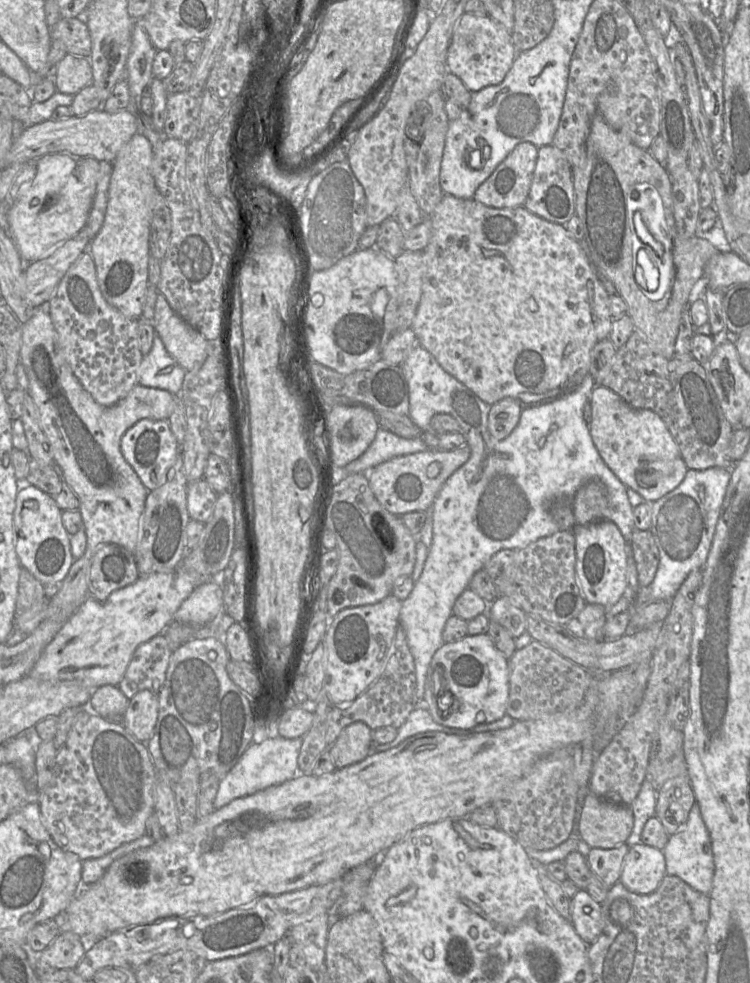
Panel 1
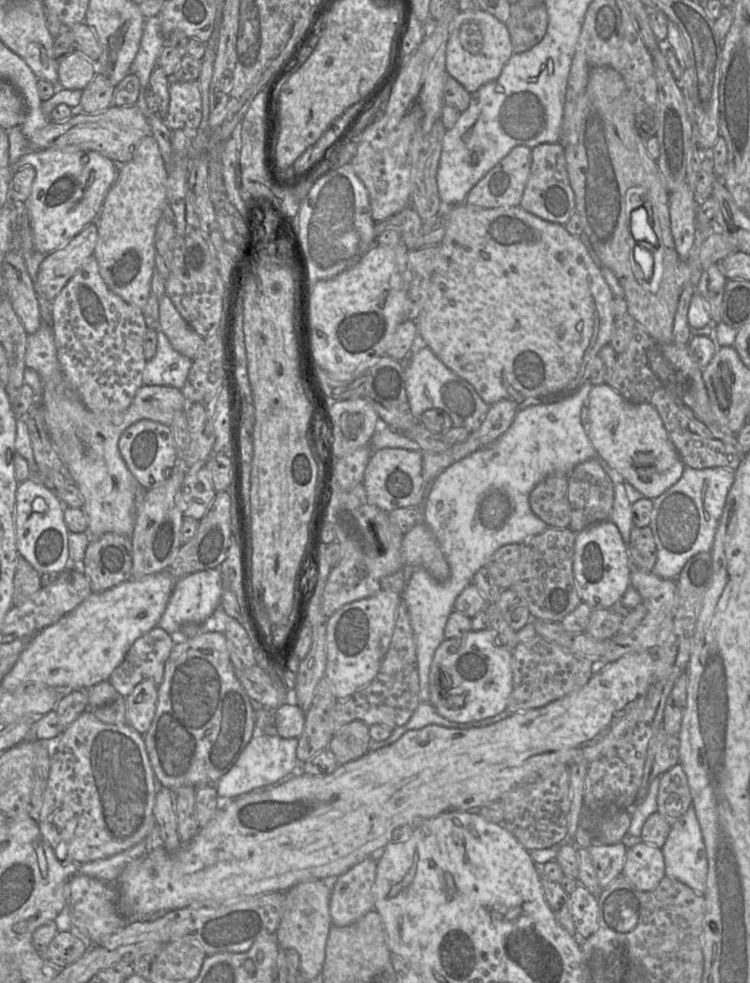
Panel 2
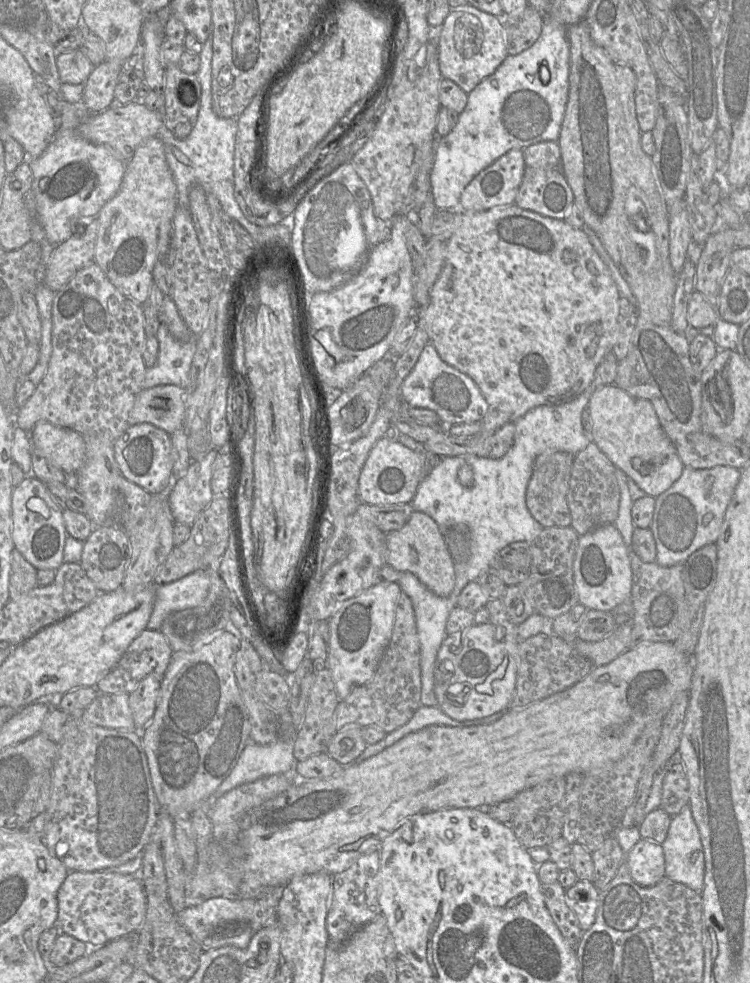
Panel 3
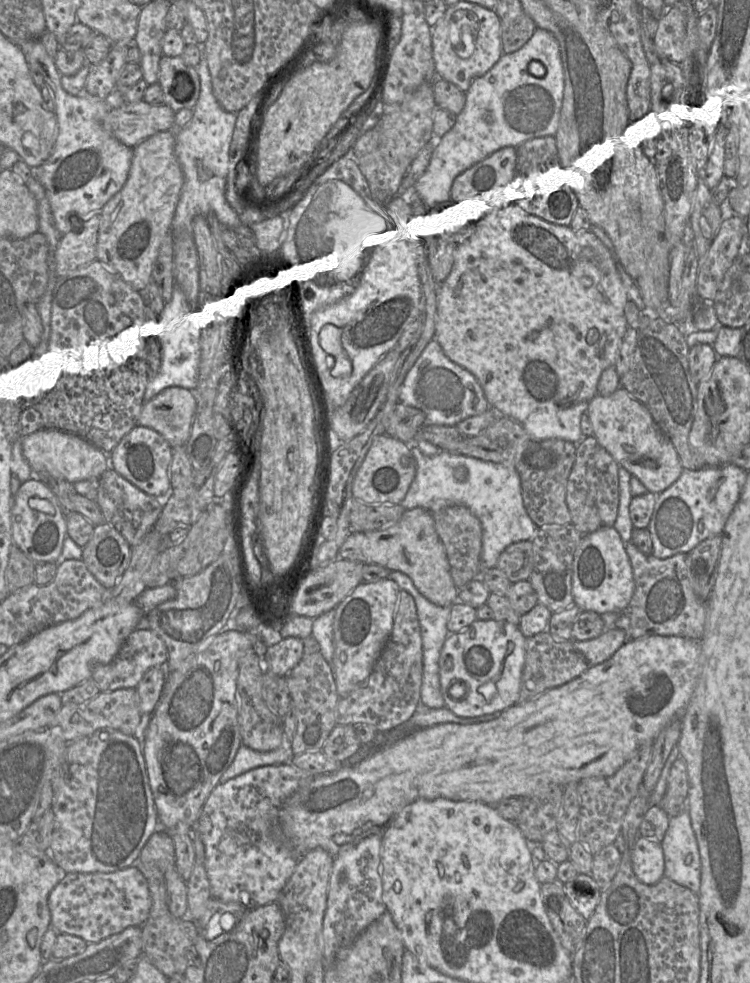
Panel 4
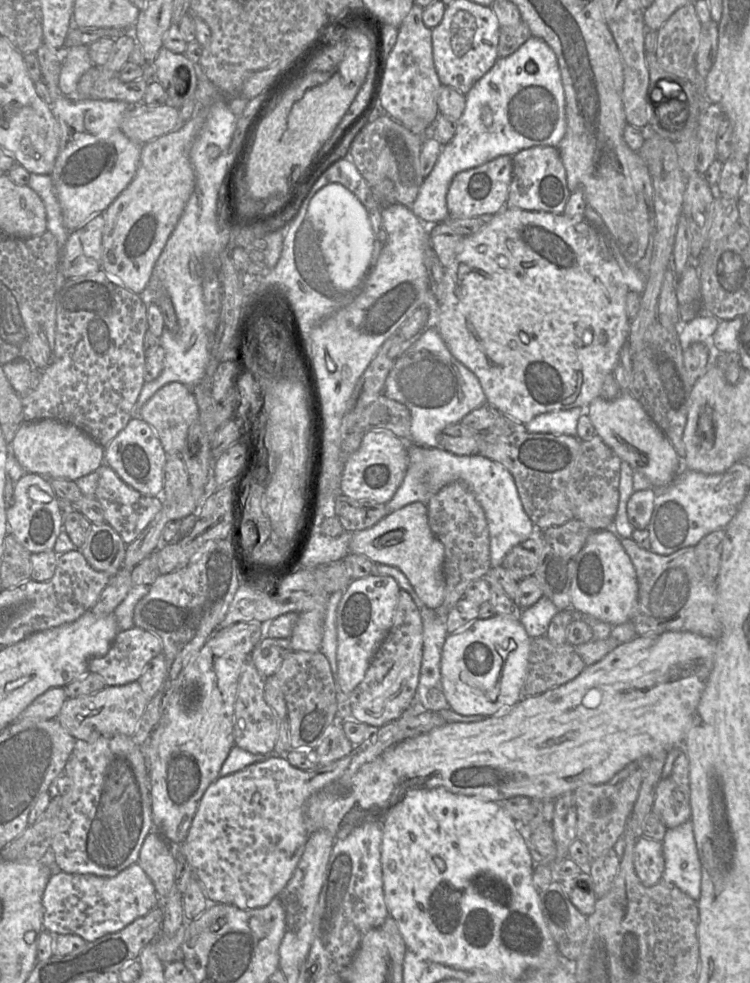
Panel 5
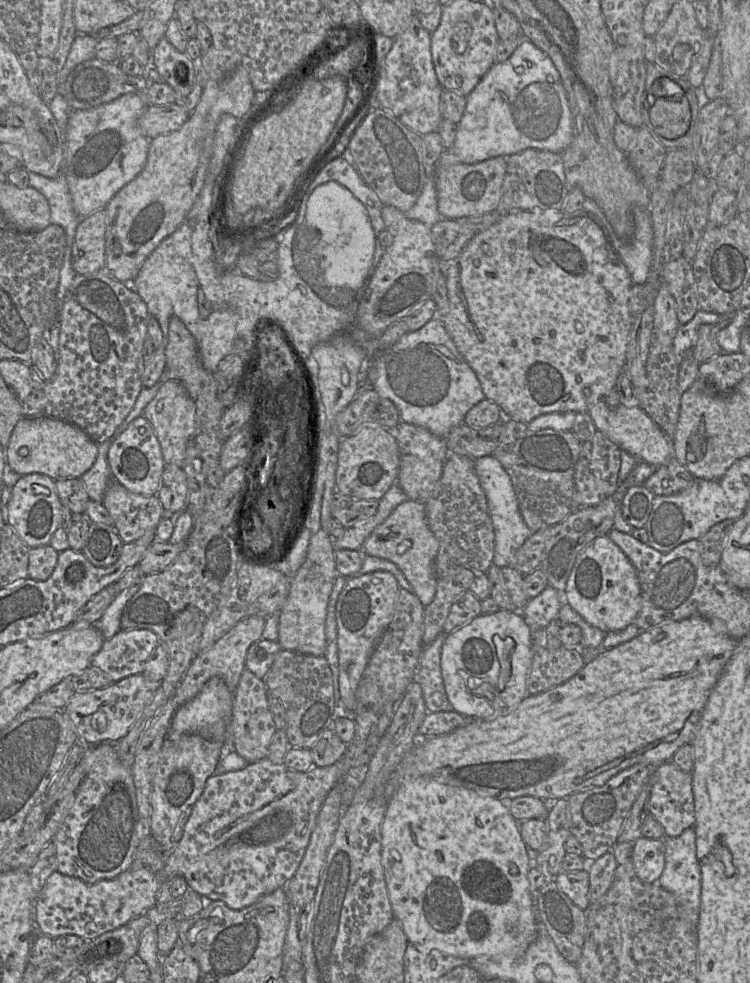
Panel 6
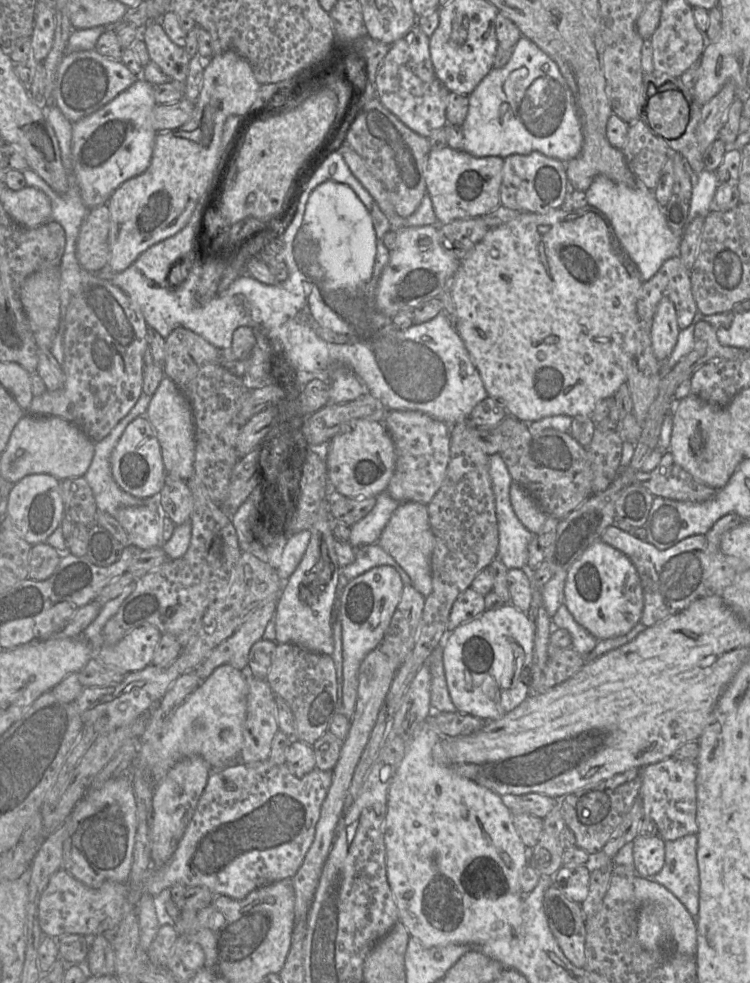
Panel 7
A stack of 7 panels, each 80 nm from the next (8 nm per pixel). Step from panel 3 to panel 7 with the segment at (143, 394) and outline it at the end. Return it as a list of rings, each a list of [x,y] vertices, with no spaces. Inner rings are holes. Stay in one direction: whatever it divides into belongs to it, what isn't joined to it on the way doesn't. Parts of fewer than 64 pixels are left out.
[[[168,377],[162,378],[146,411],[162,450],[166,474],[187,481],[194,474],[195,427],[189,401]]]

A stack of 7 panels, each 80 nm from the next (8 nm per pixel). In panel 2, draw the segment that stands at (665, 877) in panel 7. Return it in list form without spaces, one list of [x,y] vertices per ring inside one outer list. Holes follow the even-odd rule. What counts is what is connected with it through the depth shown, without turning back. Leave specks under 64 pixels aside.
[[[692,804],[677,823],[671,826],[667,839],[662,847],[665,860],[665,876],[678,880],[695,892],[704,895],[708,872],[706,848]]]

